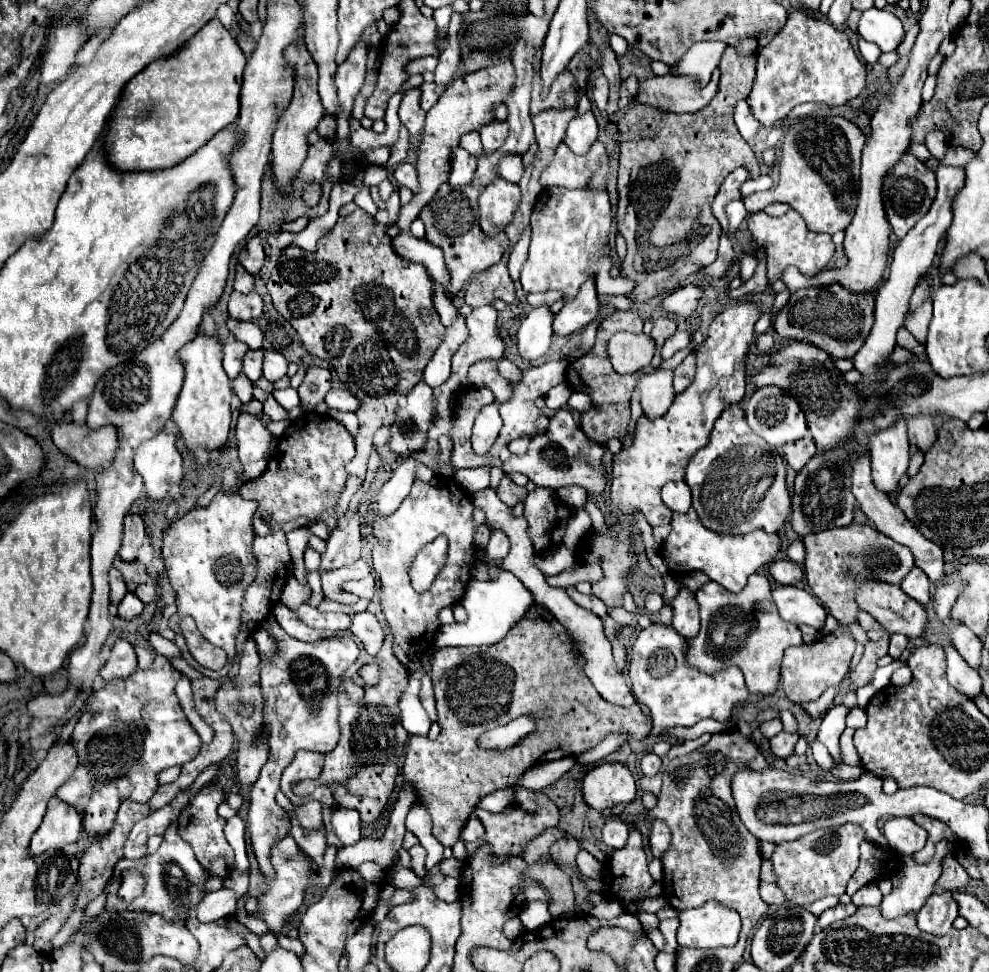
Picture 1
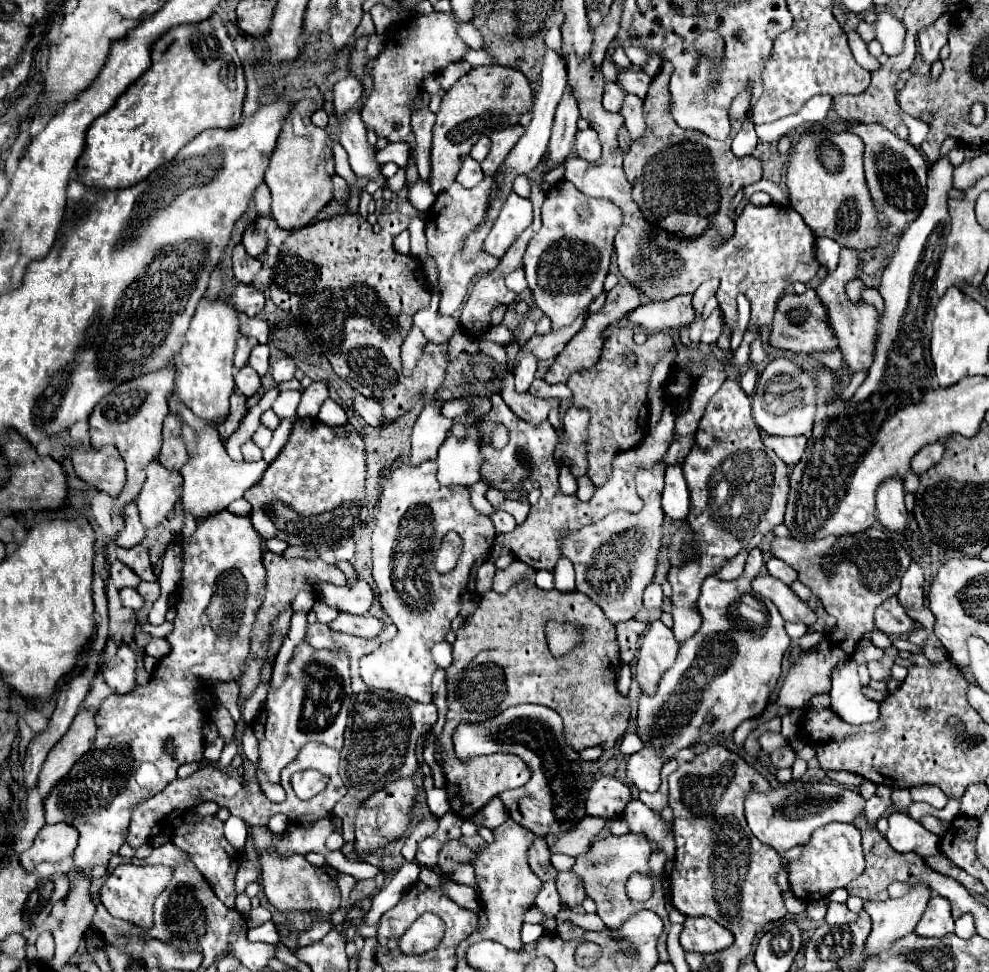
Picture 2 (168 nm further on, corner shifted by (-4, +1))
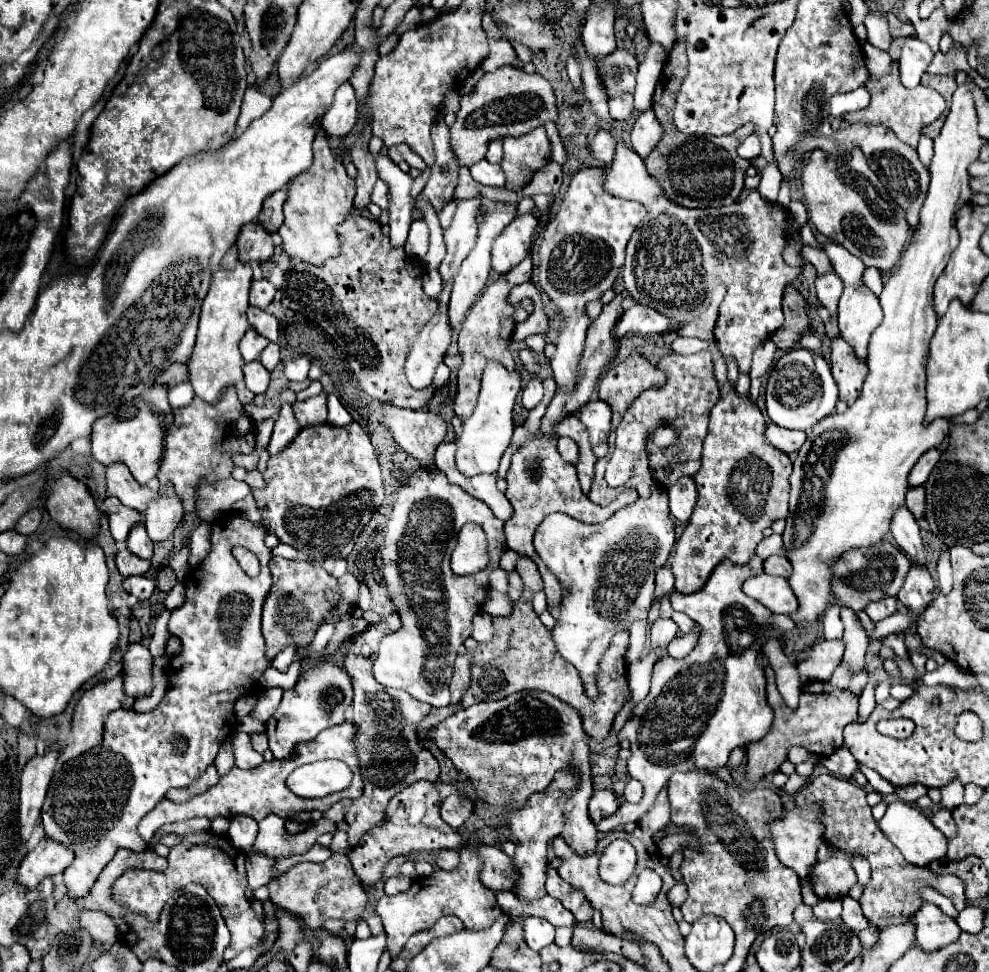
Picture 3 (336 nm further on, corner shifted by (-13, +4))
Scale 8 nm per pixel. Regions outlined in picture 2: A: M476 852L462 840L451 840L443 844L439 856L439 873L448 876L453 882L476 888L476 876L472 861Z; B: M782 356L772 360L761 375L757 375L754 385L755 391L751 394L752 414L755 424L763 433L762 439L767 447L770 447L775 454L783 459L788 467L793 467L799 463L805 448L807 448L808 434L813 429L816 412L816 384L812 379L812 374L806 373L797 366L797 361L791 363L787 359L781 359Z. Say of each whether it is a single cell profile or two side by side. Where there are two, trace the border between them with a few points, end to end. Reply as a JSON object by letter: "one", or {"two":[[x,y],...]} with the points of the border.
{"A":{"two":[[471,862],[466,860],[460,861],[447,875]]},"B":{"two":[[763,435],[785,436],[807,436]]}}

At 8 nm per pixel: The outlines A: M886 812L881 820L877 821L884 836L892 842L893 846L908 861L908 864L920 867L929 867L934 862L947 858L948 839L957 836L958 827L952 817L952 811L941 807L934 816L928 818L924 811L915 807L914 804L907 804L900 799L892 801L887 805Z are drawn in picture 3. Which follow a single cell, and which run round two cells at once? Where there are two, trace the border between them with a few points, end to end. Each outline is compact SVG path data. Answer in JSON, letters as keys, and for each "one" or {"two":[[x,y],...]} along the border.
{"A":{"two":[[931,818],[930,821],[947,839]]}}

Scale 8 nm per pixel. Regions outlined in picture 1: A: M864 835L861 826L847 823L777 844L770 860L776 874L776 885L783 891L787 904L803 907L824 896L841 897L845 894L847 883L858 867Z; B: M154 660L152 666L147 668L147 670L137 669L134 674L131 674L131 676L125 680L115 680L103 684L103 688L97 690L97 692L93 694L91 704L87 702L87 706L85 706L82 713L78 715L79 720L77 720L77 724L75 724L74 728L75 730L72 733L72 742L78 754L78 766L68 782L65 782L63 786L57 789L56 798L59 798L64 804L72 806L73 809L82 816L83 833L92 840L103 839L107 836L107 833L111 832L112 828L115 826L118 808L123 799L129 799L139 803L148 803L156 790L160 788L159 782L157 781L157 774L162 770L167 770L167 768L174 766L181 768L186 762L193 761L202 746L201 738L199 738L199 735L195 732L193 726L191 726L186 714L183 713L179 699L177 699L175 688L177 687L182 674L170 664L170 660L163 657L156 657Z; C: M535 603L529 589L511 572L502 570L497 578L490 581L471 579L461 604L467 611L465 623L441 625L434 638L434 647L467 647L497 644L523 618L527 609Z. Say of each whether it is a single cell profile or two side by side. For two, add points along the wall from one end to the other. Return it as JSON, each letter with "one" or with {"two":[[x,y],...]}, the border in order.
{"A":"one","B":"one","C":"one"}

